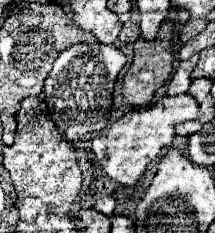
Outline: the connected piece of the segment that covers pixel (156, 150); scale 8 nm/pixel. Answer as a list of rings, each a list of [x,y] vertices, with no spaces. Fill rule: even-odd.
[[[190,94],[180,96],[164,96],[152,108],[126,112],[120,120],[112,124],[108,134],[92,140],[92,150],[104,168],[104,172],[122,186],[134,186],[138,178],[144,174],[146,166],[160,154],[164,146],[172,144],[174,126],[178,122],[196,120],[198,118],[198,102]]]

